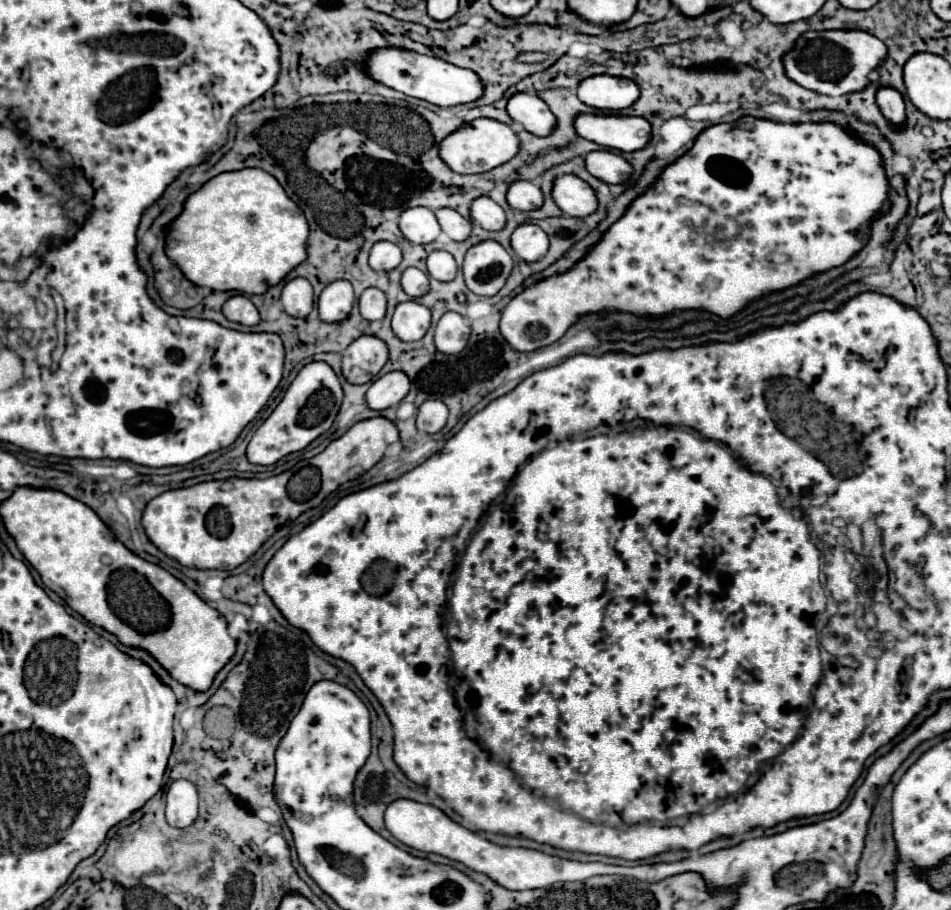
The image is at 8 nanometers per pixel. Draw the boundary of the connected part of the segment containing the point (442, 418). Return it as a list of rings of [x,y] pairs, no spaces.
[[[425,400],[425,404],[419,406],[417,430],[425,434],[435,434],[445,426],[448,415],[449,410],[441,400]]]

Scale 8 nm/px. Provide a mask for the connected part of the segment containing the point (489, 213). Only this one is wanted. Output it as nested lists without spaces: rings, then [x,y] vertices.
[[[479,196],[471,204],[471,220],[485,230],[501,230],[505,226],[505,212],[487,196]]]

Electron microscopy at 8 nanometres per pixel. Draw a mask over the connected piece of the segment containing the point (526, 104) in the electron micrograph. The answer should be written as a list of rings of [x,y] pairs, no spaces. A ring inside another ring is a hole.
[[[513,94],[507,102],[507,114],[535,136],[547,136],[555,126],[555,116],[537,94]]]

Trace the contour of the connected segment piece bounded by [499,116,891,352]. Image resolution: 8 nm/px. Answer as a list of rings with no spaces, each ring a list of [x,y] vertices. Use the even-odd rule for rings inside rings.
[[[743,116],[741,120],[731,122],[731,124],[713,124],[713,126],[699,132],[693,146],[683,156],[679,156],[673,164],[663,168],[659,178],[641,196],[637,196],[627,206],[625,214],[573,266],[573,270],[579,272],[581,280],[575,280],[575,278],[573,280],[561,280],[561,274],[555,274],[555,276],[543,278],[537,284],[525,288],[521,294],[511,298],[511,302],[505,306],[499,328],[501,328],[501,334],[511,344],[513,350],[533,352],[533,350],[539,350],[539,348],[545,348],[545,346],[557,342],[585,314],[605,314],[609,310],[617,310],[617,312],[627,312],[627,314],[635,314],[635,316],[649,316],[649,318],[657,320],[657,318],[667,318],[677,310],[703,310],[703,312],[711,312],[719,318],[731,318],[737,312],[741,312],[747,304],[751,304],[753,300],[757,300],[765,294],[787,290],[787,288],[797,286],[799,282],[803,282],[803,280],[807,280],[807,278],[811,278],[819,272],[827,272],[831,268],[837,268],[837,266],[843,266],[845,262],[849,262],[869,242],[871,222],[875,218],[887,214],[889,208],[891,208],[891,204],[889,204],[889,182],[887,182],[887,176],[885,176],[881,154],[875,146],[867,144],[853,130],[841,128],[833,122],[781,124],[781,122],[753,118],[753,116]],[[725,216],[731,216],[731,218],[739,216],[739,218],[745,218],[745,222],[735,224],[735,222],[729,222],[729,218],[725,218]],[[729,236],[735,236],[735,244],[731,244],[731,246],[719,244],[715,248],[707,248],[707,242],[729,242]]]

